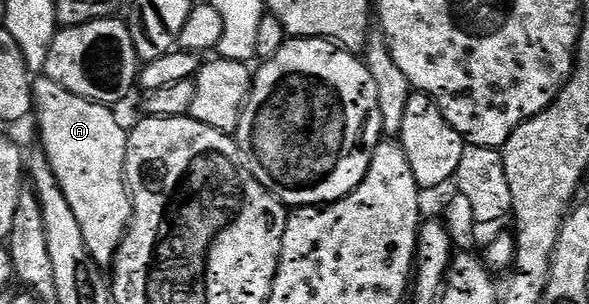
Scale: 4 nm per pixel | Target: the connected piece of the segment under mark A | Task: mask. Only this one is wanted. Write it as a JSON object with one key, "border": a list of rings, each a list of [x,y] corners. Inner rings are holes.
{"border":[[[43,75],[32,82],[32,104],[40,124],[42,152],[62,187],[62,195],[66,195],[66,203],[70,203],[70,211],[74,211],[74,219],[78,219],[78,227],[82,227],[86,251],[96,265],[111,266],[132,220],[132,198],[124,180],[129,130],[120,126],[109,106],[74,95]]]}

